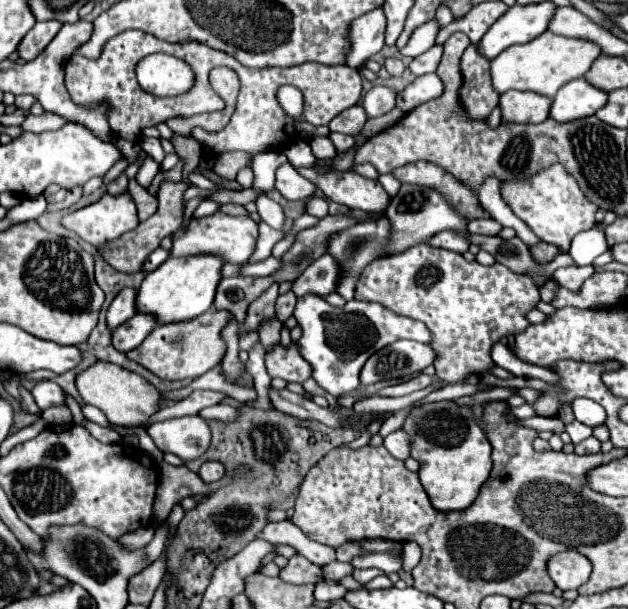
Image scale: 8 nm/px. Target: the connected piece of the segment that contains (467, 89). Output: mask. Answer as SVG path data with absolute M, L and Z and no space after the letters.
M470 45L462 57L464 85L460 89L462 103L472 119L486 119L490 111L498 105L500 95L496 95L490 79L490 61Z

